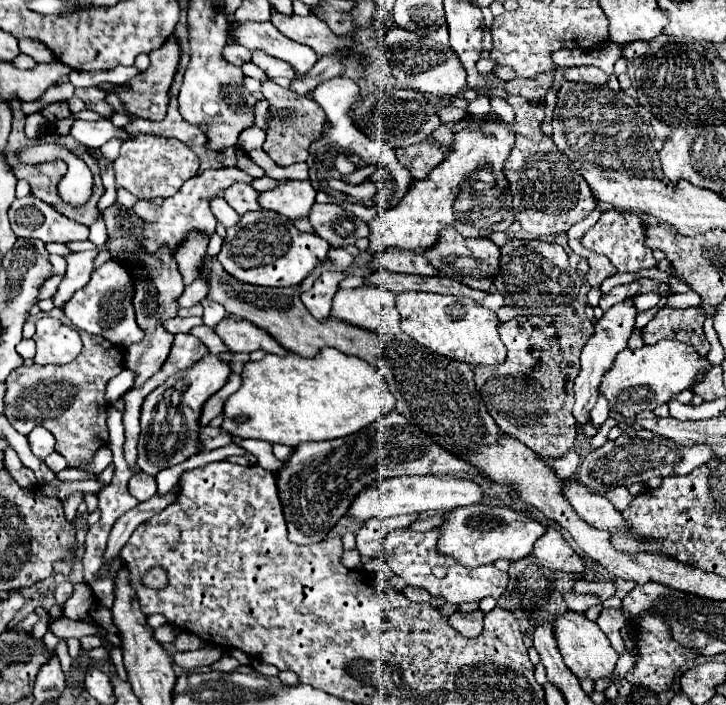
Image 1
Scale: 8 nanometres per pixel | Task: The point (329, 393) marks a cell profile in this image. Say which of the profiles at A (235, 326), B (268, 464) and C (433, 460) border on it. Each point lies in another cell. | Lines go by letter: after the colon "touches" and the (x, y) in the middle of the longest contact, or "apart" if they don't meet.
A: touches (276, 354)
B: touches (259, 439)
C: touches (346, 435)

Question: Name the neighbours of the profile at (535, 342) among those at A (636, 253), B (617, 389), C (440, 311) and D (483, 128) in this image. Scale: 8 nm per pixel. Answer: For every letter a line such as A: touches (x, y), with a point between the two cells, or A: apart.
A: apart
B: apart
C: touches (505, 347)
D: apart

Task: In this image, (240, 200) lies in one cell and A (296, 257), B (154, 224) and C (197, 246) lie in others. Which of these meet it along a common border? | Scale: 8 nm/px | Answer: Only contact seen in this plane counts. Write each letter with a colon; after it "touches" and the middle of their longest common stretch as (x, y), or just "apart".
A: touches (250, 211)
B: touches (232, 183)
C: apart

